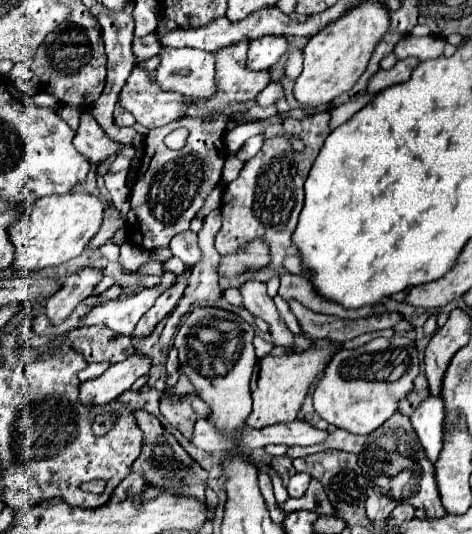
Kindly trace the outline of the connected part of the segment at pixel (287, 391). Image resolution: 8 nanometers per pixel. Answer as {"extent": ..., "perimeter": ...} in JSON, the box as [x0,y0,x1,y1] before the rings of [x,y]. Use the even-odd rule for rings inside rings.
{"extent":[245,339,341,427],"perimeter":[[[321,339],[317,341],[317,345],[313,345],[309,351],[305,353],[285,353],[277,347],[273,347],[273,351],[269,351],[269,355],[265,355],[263,359],[257,361],[253,377],[251,377],[251,395],[253,395],[253,411],[251,415],[245,419],[245,423],[249,427],[265,427],[265,425],[273,425],[273,423],[283,423],[283,421],[295,421],[301,409],[301,403],[309,391],[311,381],[323,373],[329,357],[333,355],[335,349],[341,349],[337,343],[329,341],[329,339]]]}

